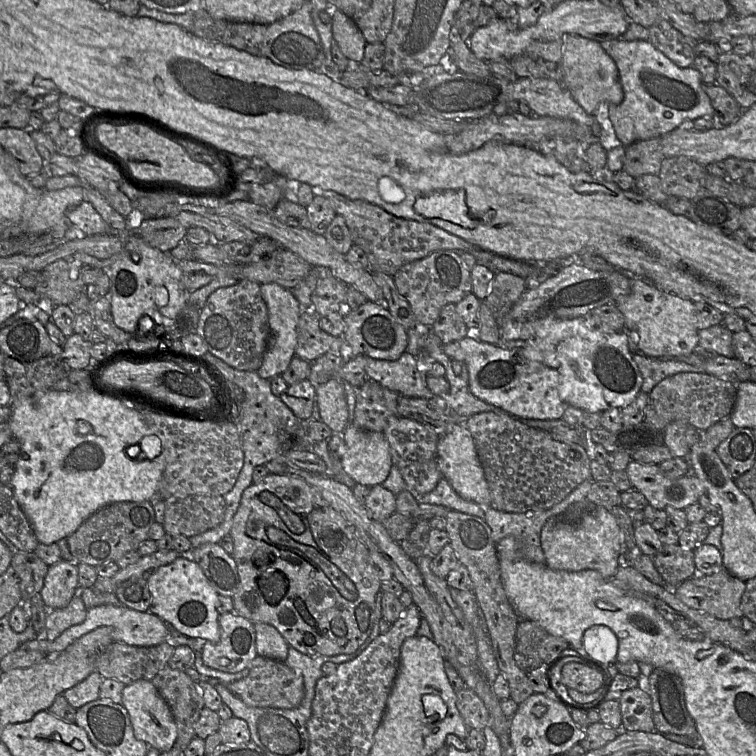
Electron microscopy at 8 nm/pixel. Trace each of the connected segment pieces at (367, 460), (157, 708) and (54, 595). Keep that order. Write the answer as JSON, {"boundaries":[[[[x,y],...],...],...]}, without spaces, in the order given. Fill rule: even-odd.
{"boundaries":[[[[350,424],[342,437],[346,452],[340,460],[345,473],[357,484],[369,487],[382,485],[393,465],[384,433],[363,430]]],[[[139,680],[126,685],[122,692],[121,705],[127,710],[137,740],[145,742],[160,753],[170,750],[177,740],[177,727],[172,712],[149,680]]],[[[61,559],[49,567],[40,591],[40,597],[48,609],[63,609],[75,596],[79,586],[77,564]]]]}

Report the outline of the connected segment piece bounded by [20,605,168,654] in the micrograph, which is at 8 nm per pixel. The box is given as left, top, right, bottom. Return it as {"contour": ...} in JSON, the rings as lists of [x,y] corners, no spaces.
{"contour":[[[102,605],[88,609],[87,616],[82,623],[71,626],[54,641],[48,641],[44,636],[39,636],[35,640],[22,643],[20,648],[24,650],[40,651],[45,654],[61,653],[76,640],[99,627],[111,627],[112,632],[110,636],[113,641],[137,647],[156,646],[166,642],[168,635],[167,625],[162,619],[150,612],[139,612],[124,605]]]}

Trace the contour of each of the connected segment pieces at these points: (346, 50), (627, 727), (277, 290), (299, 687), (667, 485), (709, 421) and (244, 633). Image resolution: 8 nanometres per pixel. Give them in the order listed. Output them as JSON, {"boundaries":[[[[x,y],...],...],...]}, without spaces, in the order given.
{"boundaries":[[[[340,10],[332,15],[332,34],[335,43],[348,59],[357,62],[363,60],[367,44],[365,37],[356,23]]],[[[640,686],[626,690],[619,699],[624,731],[655,731],[651,698]]],[[[262,284],[260,292],[267,305],[270,339],[257,373],[260,377],[270,380],[273,377],[281,376],[295,357],[298,344],[297,326],[301,312],[299,303],[292,292],[278,284]]],[[[266,659],[263,665],[252,669],[245,678],[224,685],[246,705],[256,708],[294,709],[301,704],[305,695],[301,673],[296,673],[282,661],[272,659]]],[[[631,460],[626,468],[633,488],[641,492],[648,504],[657,509],[685,509],[698,502],[704,494],[702,482],[690,471],[683,477],[666,477],[656,464],[641,464]]],[[[681,372],[664,378],[649,393],[643,423],[663,432],[674,421],[683,421],[704,432],[730,416],[736,397],[736,384],[707,373]]],[[[239,614],[219,616],[220,640],[208,642],[202,650],[204,665],[225,673],[242,671],[258,654],[254,623]]]]}

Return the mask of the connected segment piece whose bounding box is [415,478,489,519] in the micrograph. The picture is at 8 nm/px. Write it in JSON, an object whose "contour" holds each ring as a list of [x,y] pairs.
{"contour":[[[442,478],[431,492],[415,496],[419,503],[445,506],[450,510],[472,514],[482,519],[485,518],[485,509],[489,507],[461,497],[445,478]]]}

